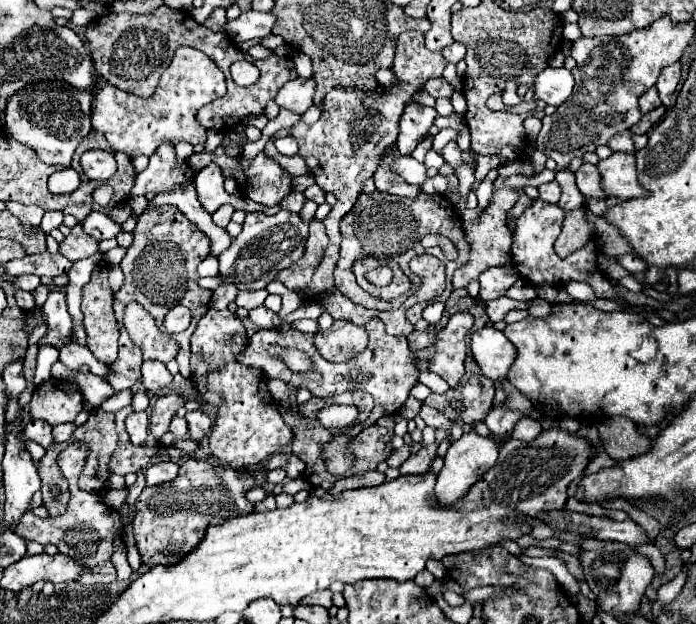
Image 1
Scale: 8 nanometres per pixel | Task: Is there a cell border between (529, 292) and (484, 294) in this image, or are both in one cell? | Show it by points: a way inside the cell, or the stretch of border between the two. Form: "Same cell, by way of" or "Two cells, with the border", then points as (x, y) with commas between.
Two cells, with the border (505, 296), (507, 289), (511, 287), (511, 285), (514, 285), (519, 280), (520, 276)

